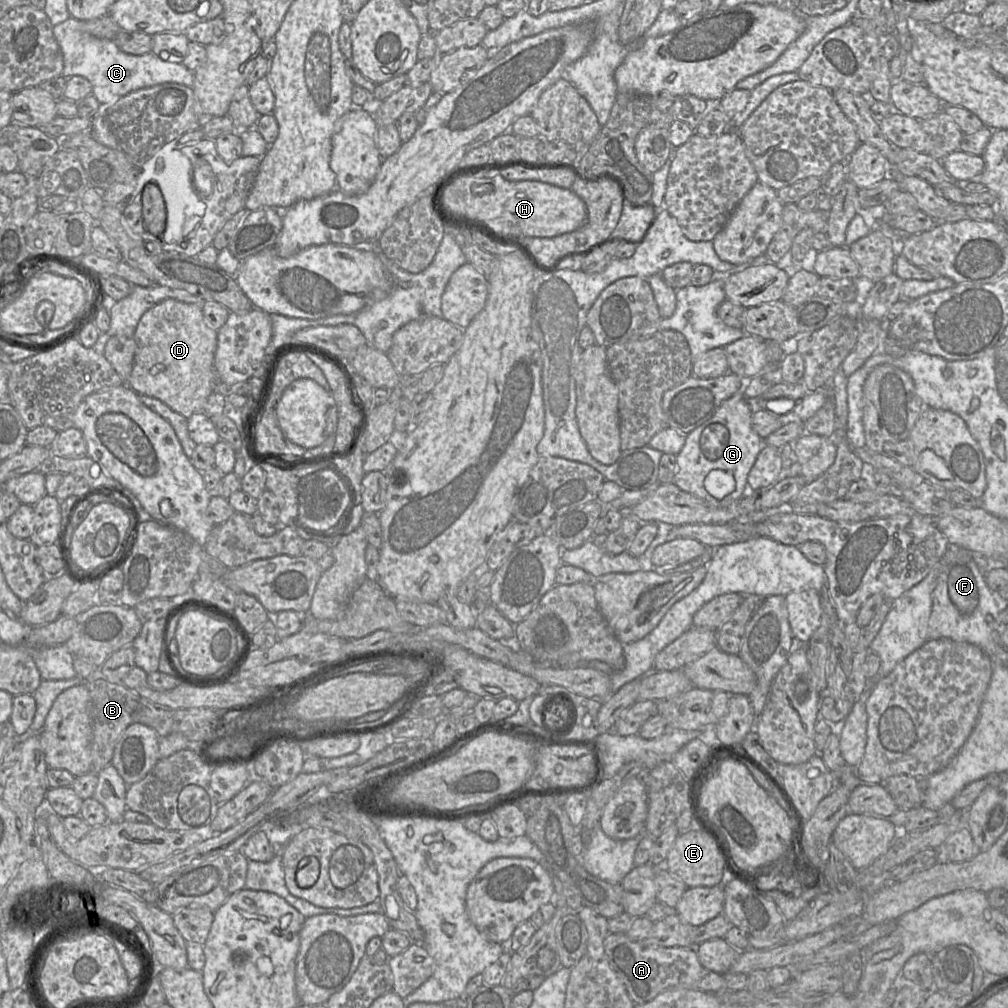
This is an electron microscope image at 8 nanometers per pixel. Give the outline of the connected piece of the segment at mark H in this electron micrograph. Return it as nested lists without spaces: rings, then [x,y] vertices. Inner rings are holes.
[[[467,175],[449,185],[443,204],[452,213],[486,223],[501,235],[555,237],[573,232],[587,220],[584,201],[571,189],[539,181],[507,181],[500,175]]]

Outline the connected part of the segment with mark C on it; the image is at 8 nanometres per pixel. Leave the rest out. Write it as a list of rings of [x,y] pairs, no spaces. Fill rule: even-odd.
[[[70,17],[53,26],[53,34],[63,55],[62,76],[82,76],[92,85],[92,95],[102,106],[102,113],[125,95],[164,83],[178,83],[193,89],[194,74],[183,63],[162,60],[152,52],[132,55],[123,52],[114,40],[97,38],[81,29],[81,21]]]

